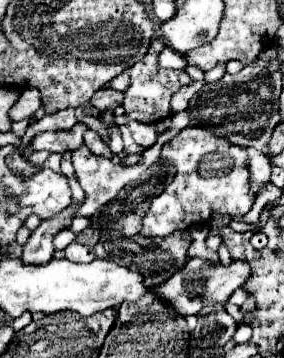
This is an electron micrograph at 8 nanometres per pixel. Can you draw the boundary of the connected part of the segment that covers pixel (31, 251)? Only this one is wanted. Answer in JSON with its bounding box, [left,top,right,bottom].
[22,200,82,264]

